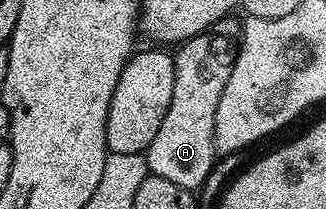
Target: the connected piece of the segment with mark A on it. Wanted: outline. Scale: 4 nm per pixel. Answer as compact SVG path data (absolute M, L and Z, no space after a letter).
M236 17L221 18L209 29L199 32L199 36L188 38L187 41L180 43L173 54L173 63L175 64L175 92L171 96L171 104L167 104L167 116L163 116L163 124L159 124L159 132L155 132L155 140L151 140L148 150L145 151L145 162L149 166L149 173L155 176L163 176L163 180L171 180L174 184L179 184L183 188L196 191L197 186L201 186L209 178L209 173L213 170L213 161L219 158L215 148L215 112L219 112L219 96L223 96L223 88L227 88L227 80L231 76L231 68L237 59L237 48L241 44L242 23L236 22Z

